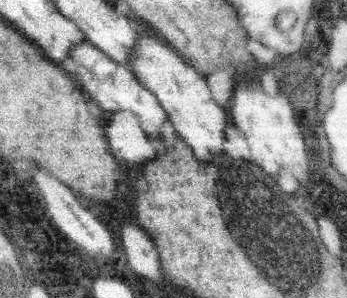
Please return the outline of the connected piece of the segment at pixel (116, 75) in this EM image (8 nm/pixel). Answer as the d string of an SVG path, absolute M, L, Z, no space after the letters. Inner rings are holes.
M81 42L71 50L71 59L75 62L77 68L73 73L80 82L80 86L90 94L90 98L95 100L103 110L104 114L112 114L114 112L131 112L133 116L138 118L140 127L149 136L149 140L160 146L161 140L161 124L168 120L168 114L164 108L157 103L156 96L148 88L139 82L131 70L116 62L105 51L96 47L93 43Z

